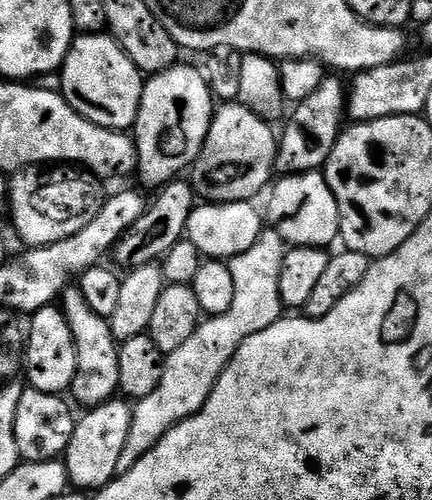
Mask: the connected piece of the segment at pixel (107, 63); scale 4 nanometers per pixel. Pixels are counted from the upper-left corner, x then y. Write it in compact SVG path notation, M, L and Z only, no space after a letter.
M107 33L80 34L73 37L64 65L58 71L59 93L86 120L102 128L128 132L135 127L136 117L142 104L145 75L126 56L126 52Z

